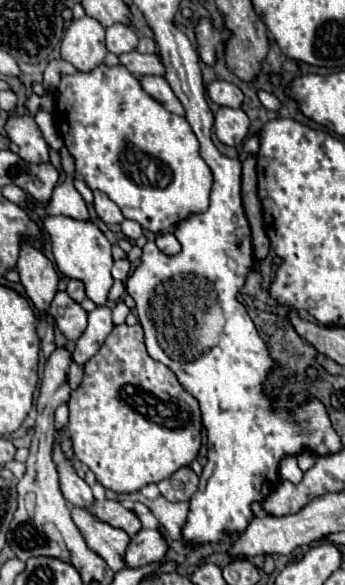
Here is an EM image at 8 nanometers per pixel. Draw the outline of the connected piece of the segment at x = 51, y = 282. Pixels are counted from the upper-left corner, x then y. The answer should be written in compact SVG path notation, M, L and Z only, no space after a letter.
M23 243L17 261L17 271L21 277L21 285L25 287L27 299L39 311L39 321L45 321L49 303L53 301L59 283L53 263L43 255L43 251Z

